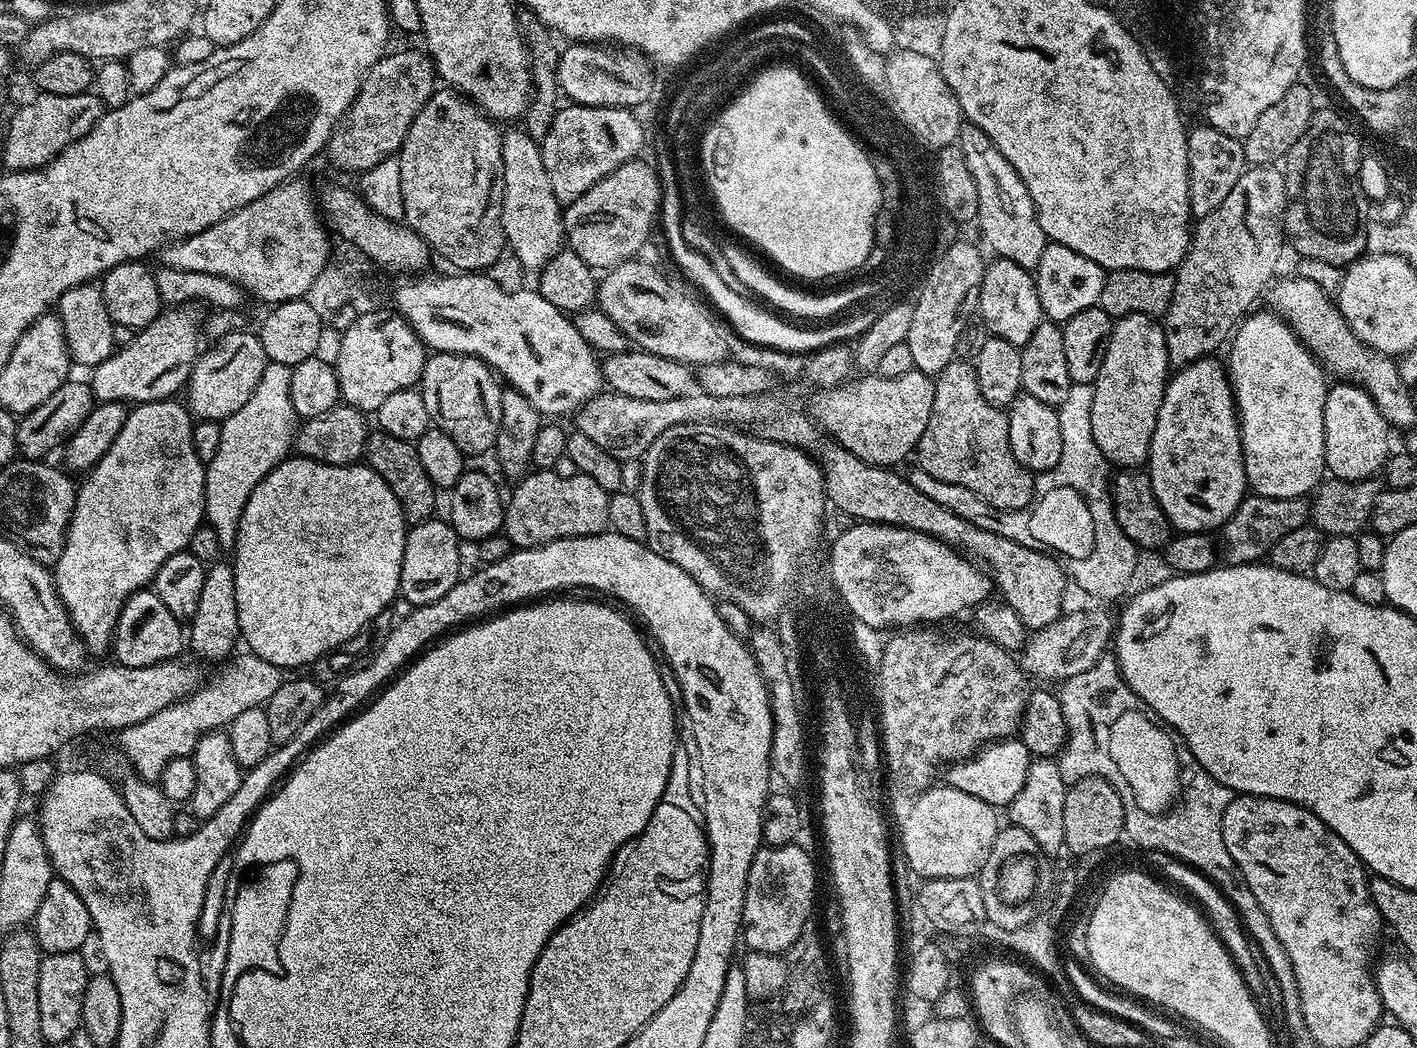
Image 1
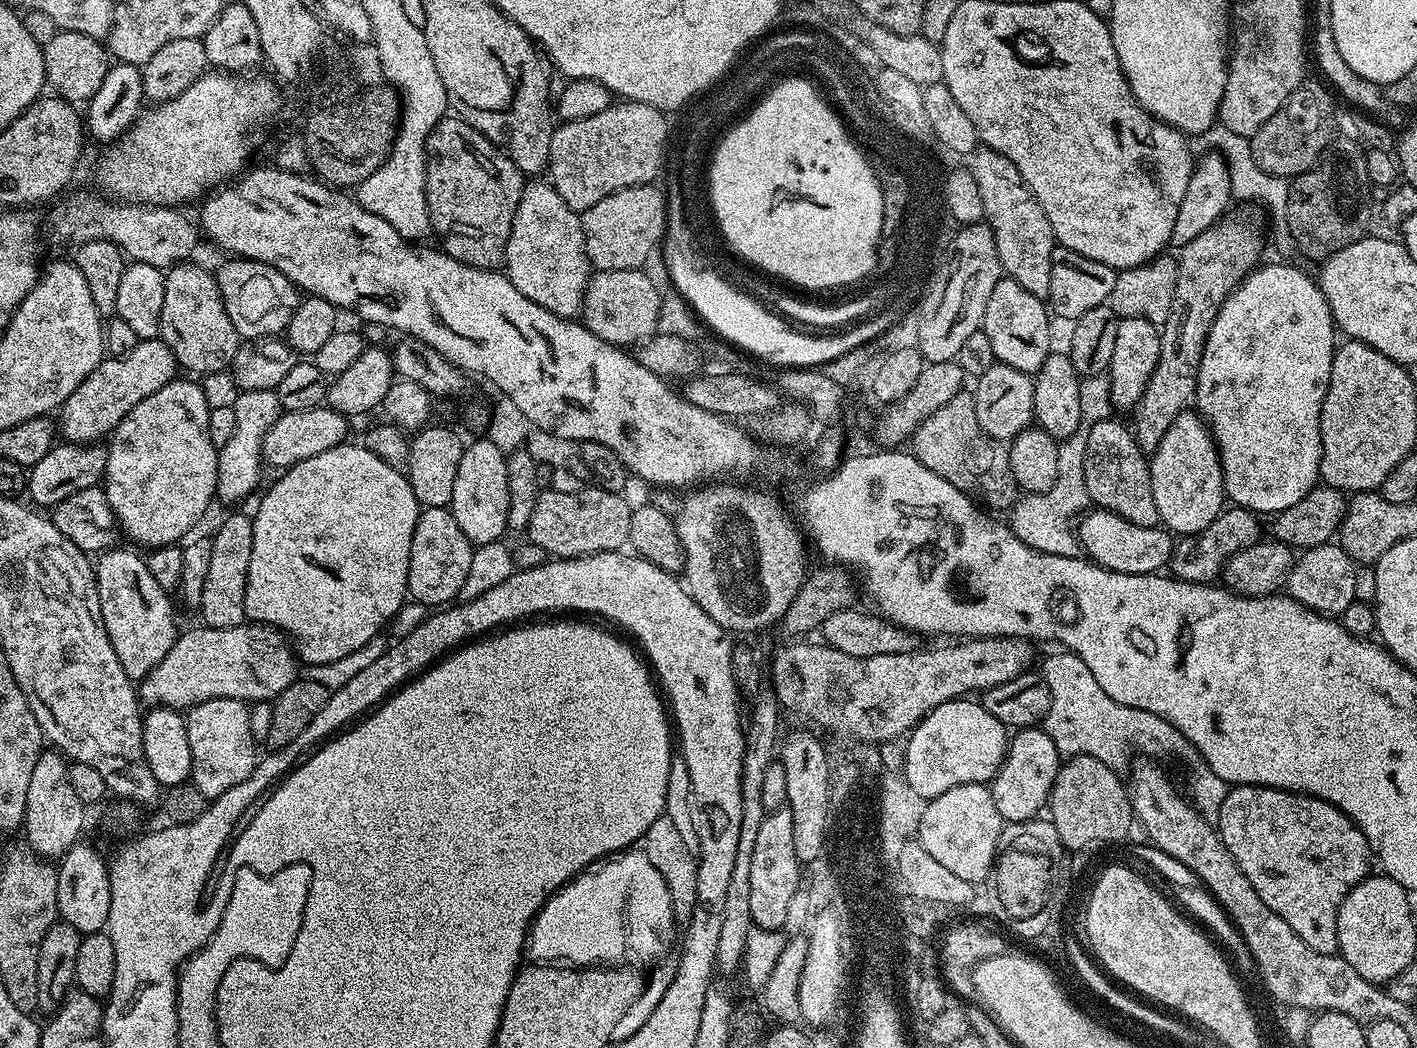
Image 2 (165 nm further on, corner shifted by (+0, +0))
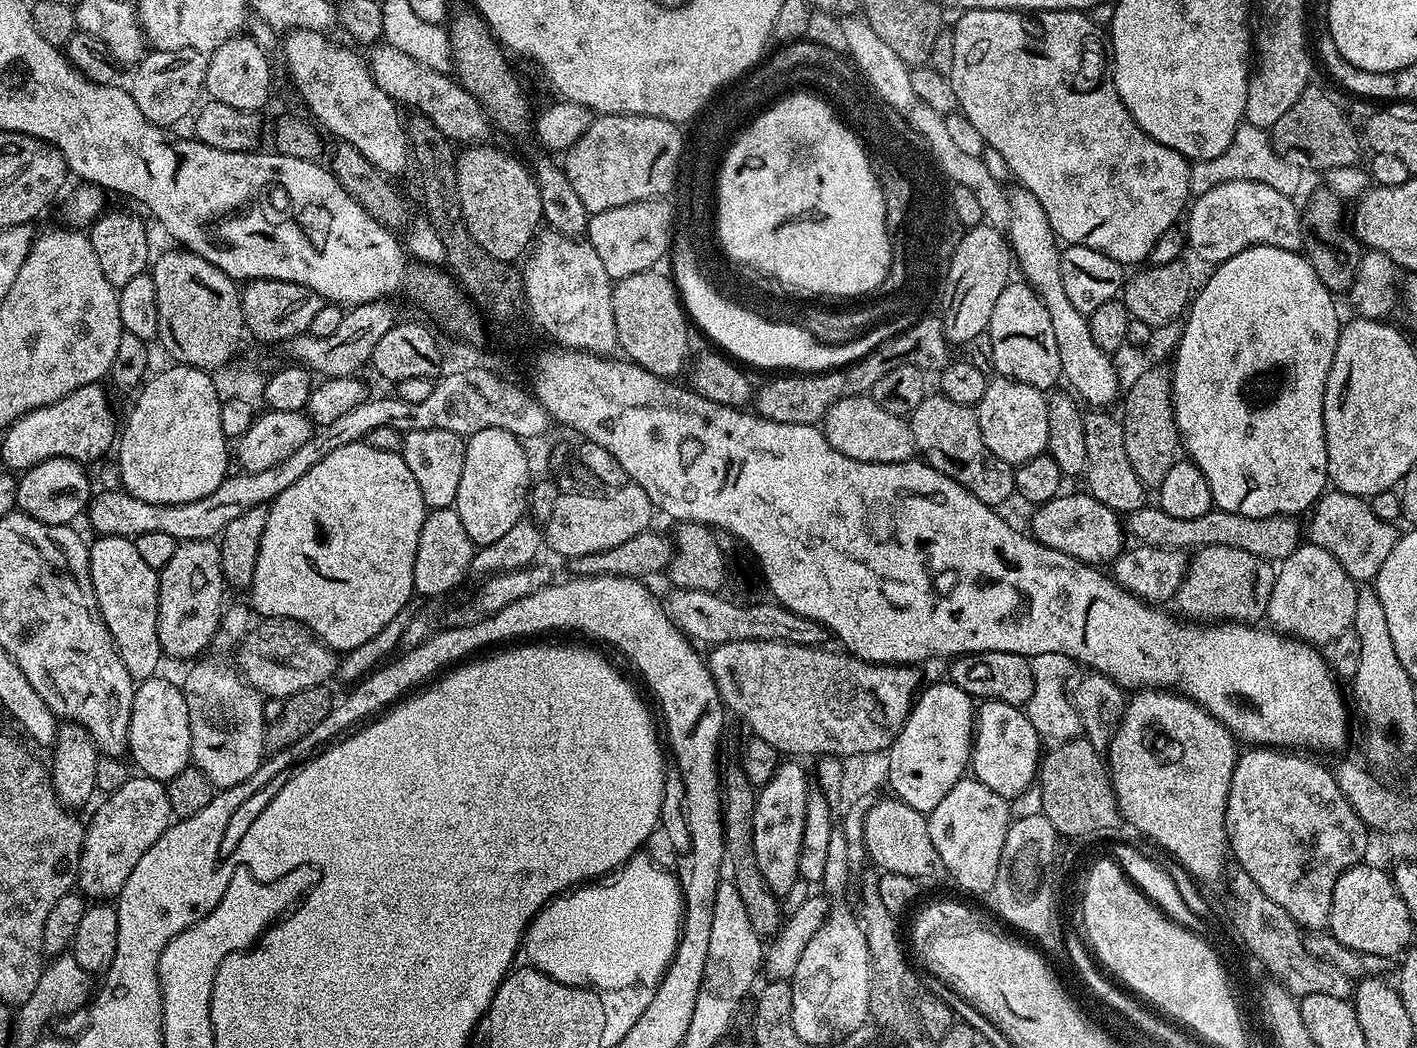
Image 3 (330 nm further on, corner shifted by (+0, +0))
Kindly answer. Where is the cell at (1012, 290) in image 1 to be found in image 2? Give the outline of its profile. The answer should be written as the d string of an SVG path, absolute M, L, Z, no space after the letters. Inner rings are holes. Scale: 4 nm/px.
M1002 278L986 301L982 329L989 338L999 363L1034 374L1054 348L1048 320L1050 321L1050 312L1041 297L1030 294L1030 290L1026 290L1026 286L1018 286L1018 282Z

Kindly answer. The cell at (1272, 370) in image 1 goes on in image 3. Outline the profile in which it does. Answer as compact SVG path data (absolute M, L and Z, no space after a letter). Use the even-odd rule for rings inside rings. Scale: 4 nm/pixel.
M1254 245L1254 246L1253 246L1253 247L1252 247L1252 248L1248 248L1248 249L1244 249L1244 250L1242 250L1242 252L1241 252L1241 253L1238 253L1238 254L1236 254L1236 255L1235 255L1235 256L1234 256L1234 257L1231 257L1231 258L1229 258L1229 260L1228 260L1228 261L1222 261L1222 262L1221 262L1221 263L1220 263L1220 264L1218 264L1218 265L1215 265L1215 267L1213 267L1213 268L1212 268L1212 269L1211 269L1211 272L1212 272L1212 277L1210 277L1210 278L1209 278L1209 280L1208 280L1208 281L1206 281L1206 282L1205 282L1205 284L1204 284L1204 285L1202 285L1202 286L1201 286L1201 288L1200 288L1200 285L1199 285L1199 288L1198 288L1198 291L1197 291L1197 292L1196 292L1196 293L1195 293L1195 296L1194 296L1194 299L1193 299L1193 300L1192 300L1192 301L1191 301L1191 304L1190 304L1190 307L1189 307L1189 309L1188 309L1188 311L1187 311L1187 313L1186 313L1186 319L1185 319L1185 320L1184 320L1184 321L1183 321L1183 324L1184 324L1184 323L1185 323L1185 324L1184 324L1184 329L1182 329L1182 330L1181 330L1181 332L1180 332L1180 341L1178 341L1178 342L1177 342L1177 344L1176 344L1176 361L1174 361L1174 362L1173 362L1173 364L1170 364L1170 371L1171 371L1171 374L1172 374L1172 405L1173 405L1173 406L1174 406L1174 414L1175 414L1175 415L1176 415L1176 425L1177 425L1177 426L1178 426L1178 430L1179 430L1179 431L1180 431L1180 443L1181 443L1181 445L1182 445L1182 448L1183 448L1183 451L1184 451L1184 452L1185 452L1185 453L1186 453L1186 456L1187 456L1187 459L1189 459L1189 460L1191 460L1191 461L1192 461L1192 463L1193 463L1193 464L1196 464L1196 465L1197 465L1197 466L1198 466L1198 470L1202 470L1202 474L1203 474L1203 475L1204 475L1204 477L1205 477L1205 478L1206 478L1206 482L1207 482L1207 483L1208 483L1208 485L1209 485L1209 486L1210 486L1210 494L1211 494L1211 495L1212 495L1212 503L1213 503L1213 505L1215 505L1215 507L1216 507L1216 508L1217 508L1217 509L1219 509L1219 511L1221 511L1221 512L1229 512L1229 513L1230 513L1230 514L1242 514L1242 515L1243 515L1243 516L1249 516L1249 517L1250 517L1250 518L1266 518L1266 517L1267 517L1267 516L1296 516L1296 515L1297 515L1297 514L1301 514L1301 513L1300 513L1300 512L1304 512L1304 511L1305 511L1305 512L1304 512L1304 513L1307 513L1307 512L1308 512L1308 511L1309 511L1309 509L1311 509L1311 508L1312 508L1312 507L1313 507L1313 505L1315 505L1315 503L1316 503L1316 501L1317 501L1317 500L1319 500L1319 499L1320 499L1320 497L1321 497L1321 496L1323 496L1323 495L1324 495L1324 493L1325 493L1325 491L1326 491L1326 489L1327 489L1327 488L1328 488L1328 487L1329 487L1329 484L1330 484L1330 481L1329 481L1329 478L1328 478L1328 455L1327 455L1327 454L1326 454L1326 438L1325 438L1325 437L1324 437L1324 391L1325 391L1325 390L1326 390L1326 378L1327 378L1327 377L1328 377L1328 375L1329 375L1329 374L1330 374L1330 366L1331 366L1331 365L1332 365L1332 363L1333 363L1333 362L1334 362L1334 350L1335 350L1335 349L1336 349L1336 347L1337 347L1337 346L1338 346L1338 334L1339 334L1339 333L1340 333L1340 329L1341 329L1341 327L1342 327L1342 319L1341 319L1341 320L1340 320L1340 316L1339 316L1339 314L1338 314L1338 313L1336 313L1336 304L1335 304L1335 302L1334 302L1334 301L1332 301L1332 300L1335 300L1335 299L1334 299L1334 296L1333 296L1333 293L1331 293L1331 292L1329 292L1329 291L1328 291L1328 287L1326 287L1326 285L1324 285L1324 283L1323 283L1323 282L1322 282L1322 281L1321 281L1321 280L1320 280L1320 279L1319 279L1319 278L1318 278L1318 274L1317 274L1317 273L1316 273L1316 271L1315 271L1315 270L1314 270L1314 266L1313 266L1313 265L1312 265L1312 263L1310 263L1310 261L1308 261L1308 257L1307 257L1307 256L1305 256L1305 255L1303 255L1303 254L1301 254L1301 253L1300 253L1300 252L1299 252L1299 251L1297 251L1297 252L1291 252L1291 251L1290 251L1290 250L1284 250L1284 249L1278 249L1278 247L1277 247L1277 246L1268 246L1268 245Z

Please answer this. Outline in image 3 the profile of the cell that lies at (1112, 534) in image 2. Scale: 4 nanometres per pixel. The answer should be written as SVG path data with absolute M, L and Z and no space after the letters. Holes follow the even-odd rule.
M1087 491L1055 496L1050 502L1039 505L1032 516L1031 535L1040 544L1050 546L1083 564L1108 566L1125 551L1126 528L1121 517L1110 506L1102 506L1098 498Z

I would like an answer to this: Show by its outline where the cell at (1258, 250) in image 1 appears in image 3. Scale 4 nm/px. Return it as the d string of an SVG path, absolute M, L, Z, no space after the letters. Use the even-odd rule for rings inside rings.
M1149 366L1146 374L1142 374L1142 378L1138 378L1138 382L1134 382L1134 386L1123 393L1122 404L1123 400L1122 423L1126 438L1126 458L1130 458L1130 466L1134 466L1134 474L1138 474L1145 489L1159 489L1166 474L1170 474L1170 466L1176 464L1182 448L1172 405L1171 371L1167 367Z

